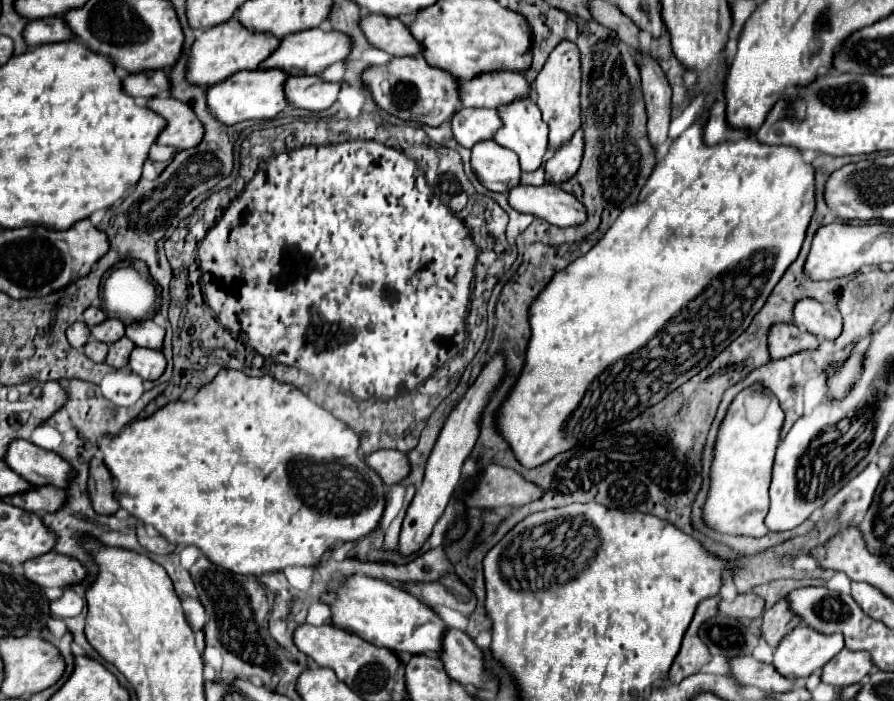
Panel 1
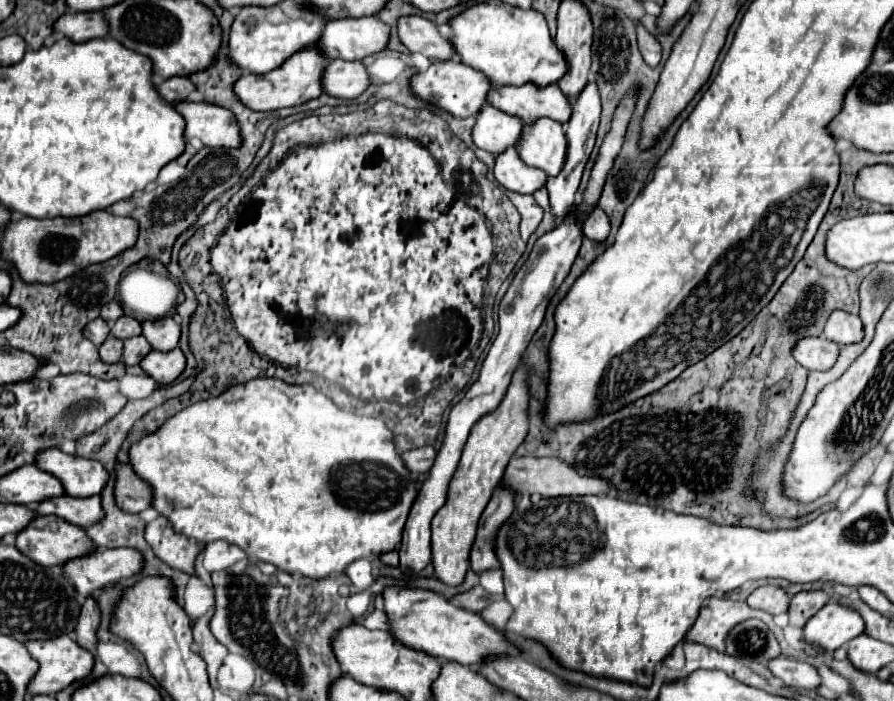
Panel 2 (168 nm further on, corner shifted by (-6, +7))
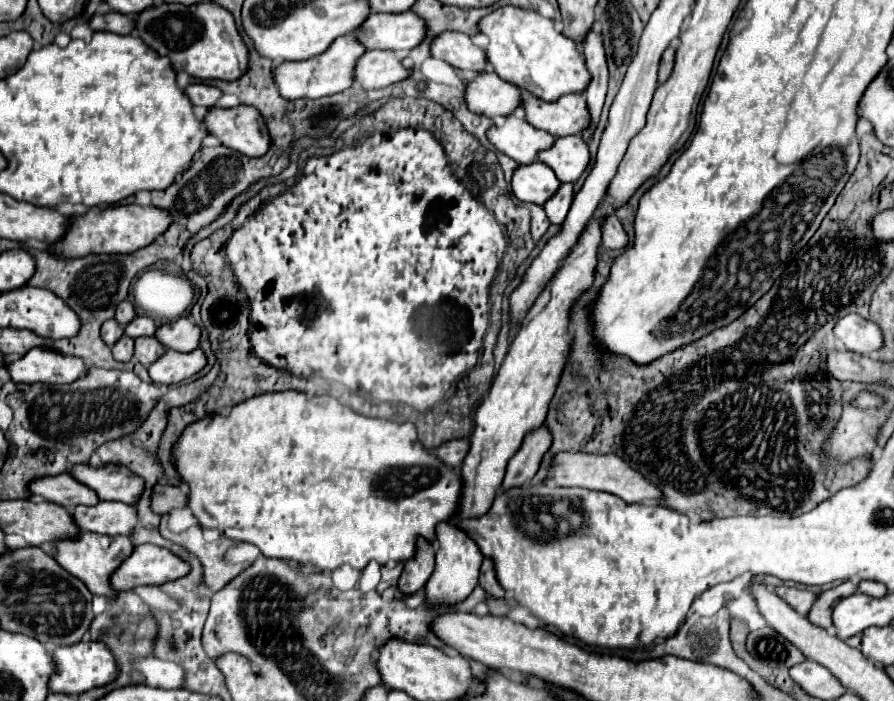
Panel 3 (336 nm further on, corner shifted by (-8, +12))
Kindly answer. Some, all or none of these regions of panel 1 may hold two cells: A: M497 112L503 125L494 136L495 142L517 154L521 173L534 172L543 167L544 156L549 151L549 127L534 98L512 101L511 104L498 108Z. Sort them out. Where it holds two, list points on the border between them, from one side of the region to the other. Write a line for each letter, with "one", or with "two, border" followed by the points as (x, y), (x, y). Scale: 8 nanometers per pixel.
A: one

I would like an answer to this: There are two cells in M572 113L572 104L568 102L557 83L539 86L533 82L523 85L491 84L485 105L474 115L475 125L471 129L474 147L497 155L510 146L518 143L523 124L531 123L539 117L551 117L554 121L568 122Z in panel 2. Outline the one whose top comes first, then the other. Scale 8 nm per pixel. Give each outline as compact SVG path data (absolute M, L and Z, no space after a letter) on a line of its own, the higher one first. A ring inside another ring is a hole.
M533 82L518 86L491 84L485 104L519 117L523 124L539 117L551 117L562 124L569 121L572 113L572 104L557 83L545 86Z
M485 104L474 118L475 125L471 129L474 147L497 155L518 143L523 128L523 122L519 117Z

